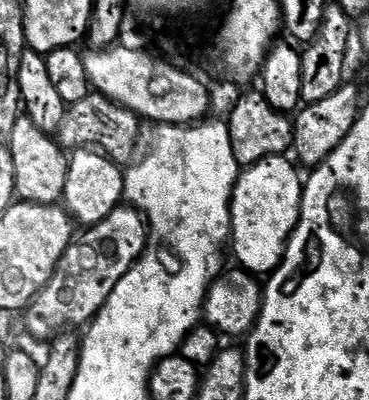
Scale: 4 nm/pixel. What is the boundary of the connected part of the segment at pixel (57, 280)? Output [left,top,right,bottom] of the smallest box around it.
[24,204,148,338]

